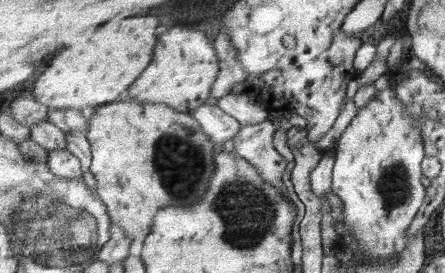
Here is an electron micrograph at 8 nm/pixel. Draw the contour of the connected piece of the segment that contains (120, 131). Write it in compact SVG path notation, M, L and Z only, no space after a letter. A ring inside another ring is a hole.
M121 100L97 108L95 116L89 120L87 135L93 155L90 171L98 183L96 192L105 202L112 224L122 228L132 241L147 238L156 221L155 214L161 214L161 210L199 202L213 180L215 143L207 140L199 124L195 136L187 140L177 138L175 132L185 130L179 130L179 124L173 126L171 122L177 122L181 113L167 104L137 104ZM185 178L189 180L189 188L181 184Z

